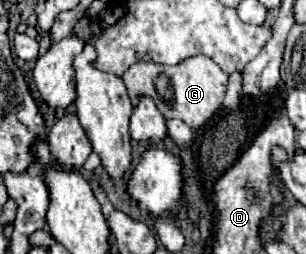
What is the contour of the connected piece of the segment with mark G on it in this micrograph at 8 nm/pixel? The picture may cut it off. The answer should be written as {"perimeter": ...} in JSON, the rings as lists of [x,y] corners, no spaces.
{"perimeter":[[[192,56],[176,66],[164,66],[164,64],[152,64],[152,62],[136,62],[132,64],[126,74],[122,76],[124,86],[128,88],[128,96],[132,104],[136,106],[136,98],[144,94],[144,98],[152,98],[162,112],[166,120],[178,118],[186,122],[192,130],[204,126],[220,108],[224,94],[226,94],[226,84],[228,84],[228,74],[222,72],[222,68],[210,60],[208,56]]]}

